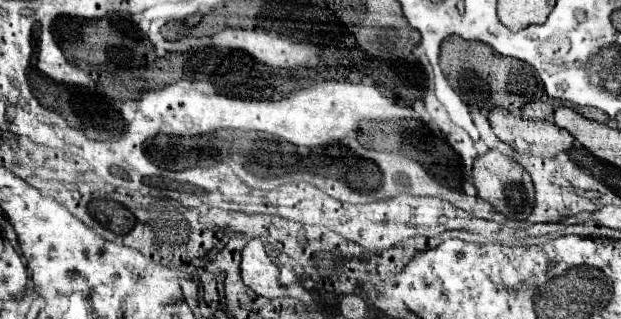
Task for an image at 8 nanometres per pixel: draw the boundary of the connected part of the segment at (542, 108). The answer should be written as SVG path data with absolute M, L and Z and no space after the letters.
M539 99L539 101L531 101L527 105L523 105L521 109L521 117L525 119L549 119L553 115L553 111L561 105L567 105L563 101L557 101L557 99Z

